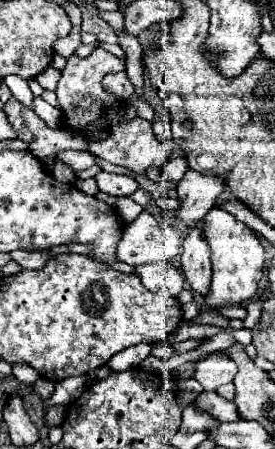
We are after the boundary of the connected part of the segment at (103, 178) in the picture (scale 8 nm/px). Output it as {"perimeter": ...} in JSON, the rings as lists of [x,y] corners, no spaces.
{"perimeter":[[[98,172],[94,180],[102,192],[112,194],[112,196],[130,196],[138,190],[138,182],[134,180],[134,176],[126,176],[126,174]]]}

